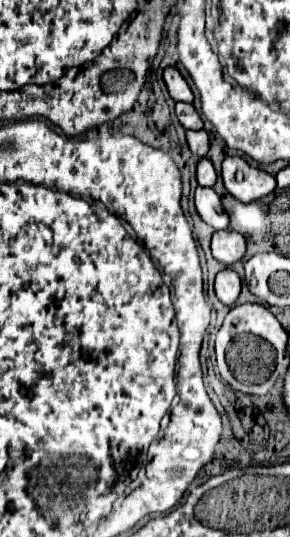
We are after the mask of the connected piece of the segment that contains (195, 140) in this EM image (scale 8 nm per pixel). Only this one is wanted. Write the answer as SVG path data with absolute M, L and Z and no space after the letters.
M188 130L188 132L186 132L186 138L188 138L190 150L192 150L196 156L202 158L202 156L208 154L208 150L210 150L210 140L208 140L206 130L198 130L198 132Z

